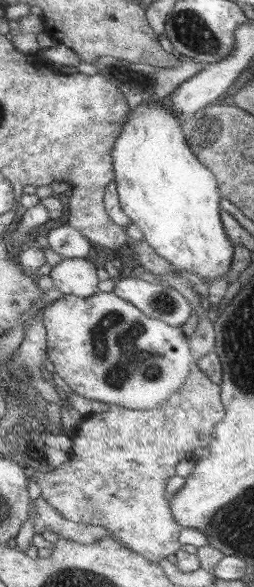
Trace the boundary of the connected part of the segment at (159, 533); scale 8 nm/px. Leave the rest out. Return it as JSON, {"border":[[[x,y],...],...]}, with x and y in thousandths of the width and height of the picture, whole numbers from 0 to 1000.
{"border":[[[650,468],[638,477],[713,506],[736,508],[736,514],[768,521],[768,535],[776,535],[772,559],[736,574],[768,613],[736,649],[661,681],[610,692],[602,698],[524,702],[512,697],[437,692],[417,702],[339,710],[311,729],[311,739],[291,746],[272,787],[201,804],[122,806],[161,831],[165,847],[264,886],[413,899],[484,932],[555,944],[563,952],[579,952],[579,959],[602,959],[602,963],[622,963],[626,956],[673,944],[689,945],[713,930],[713,925],[697,922],[697,913],[717,898],[685,888],[669,874],[665,855],[642,845],[650,818],[689,809],[689,792],[709,784],[744,782],[744,773],[768,763],[815,761],[807,756],[839,750],[839,729],[886,710],[886,692],[870,683],[870,659],[835,652],[772,622],[791,608],[843,598],[839,549],[831,542],[807,540],[799,526],[783,521],[791,506],[772,503],[776,496],[760,489],[681,470]]]}

